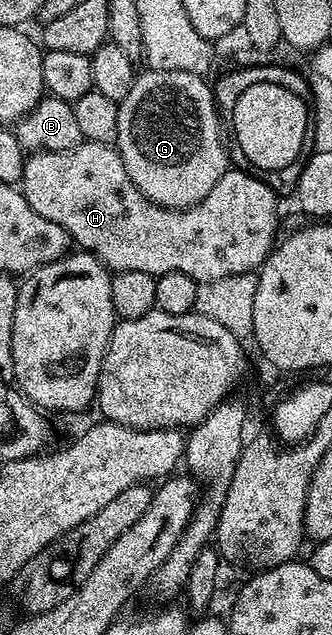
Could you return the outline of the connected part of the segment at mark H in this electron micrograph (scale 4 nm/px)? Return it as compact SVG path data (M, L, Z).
M83 141L68 151L27 156L22 167L20 188L36 215L52 223L60 223L79 250L93 253L114 273L144 271L157 275L184 271L184 275L192 275L192 279L201 283L224 279L224 275L253 273L261 269L276 245L274 236L278 233L279 198L253 172L233 167L227 168L216 187L212 187L200 203L186 209L166 209L155 201L149 201L138 190L136 183L132 183L117 148Z

